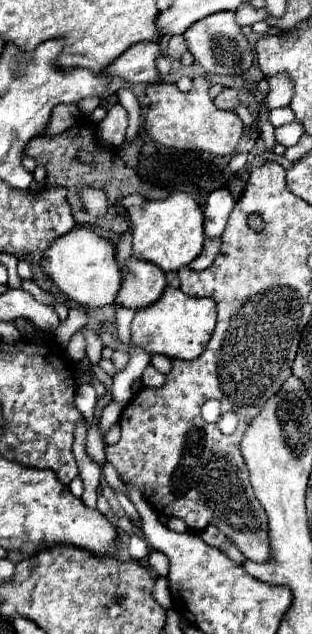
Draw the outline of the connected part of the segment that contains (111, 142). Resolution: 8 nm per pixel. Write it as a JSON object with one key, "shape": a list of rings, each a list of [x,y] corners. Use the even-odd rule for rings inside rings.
{"shape":[[[117,104],[107,112],[107,116],[97,126],[101,146],[119,148],[125,142],[125,130],[127,130],[127,110],[121,104]]]}

